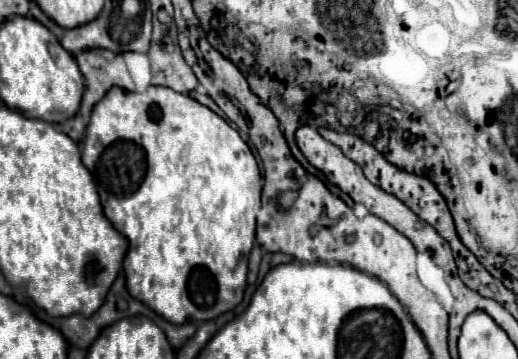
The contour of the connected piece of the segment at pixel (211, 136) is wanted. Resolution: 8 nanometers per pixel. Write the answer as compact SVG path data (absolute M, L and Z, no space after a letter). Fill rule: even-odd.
M111 87L105 97L95 103L85 139L81 143L81 159L83 165L91 171L95 181L99 183L97 191L101 197L101 207L105 217L111 221L111 225L129 241L129 249L123 259L123 271L125 271L125 283L131 297L151 307L155 313L165 317L169 323L183 325L183 323L197 323L215 319L225 311L235 309L243 301L243 291L247 286L247 272L249 253L255 241L255 217L261 207L261 173L257 167L257 161L249 149L249 145L239 137L239 133L217 113L213 113L209 107L197 103L189 95L177 93L167 87L149 87L143 93L131 93L121 87Z

